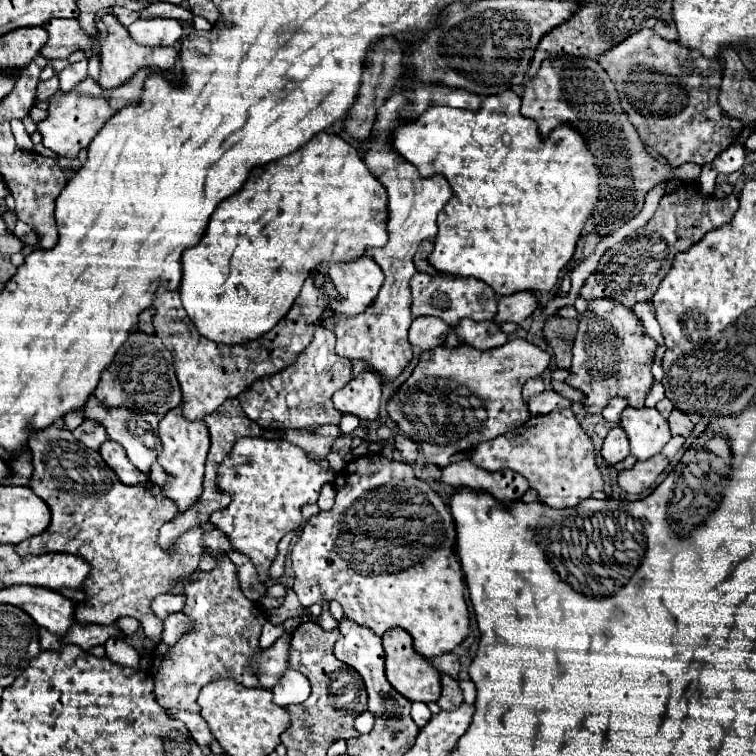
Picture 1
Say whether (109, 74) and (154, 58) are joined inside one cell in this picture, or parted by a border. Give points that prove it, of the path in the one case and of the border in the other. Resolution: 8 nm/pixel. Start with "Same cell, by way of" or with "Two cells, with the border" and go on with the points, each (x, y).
Same cell, by way of (129, 62)

